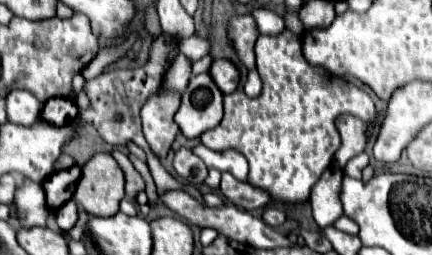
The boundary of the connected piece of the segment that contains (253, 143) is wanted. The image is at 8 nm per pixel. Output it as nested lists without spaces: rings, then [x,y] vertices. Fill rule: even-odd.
[[[284,29],[276,37],[260,37],[256,41],[256,67],[264,81],[264,91],[260,97],[252,99],[246,93],[232,93],[224,97],[224,119],[218,127],[202,133],[202,143],[210,149],[238,149],[250,163],[248,183],[264,189],[282,203],[298,203],[308,201],[310,191],[314,183],[320,179],[320,175],[330,167],[334,153],[340,147],[340,133],[334,127],[334,119],[342,113],[352,113],[356,117],[362,117],[364,121],[370,121],[376,113],[372,97],[358,89],[352,83],[346,83],[344,79],[332,77],[320,67],[308,65],[308,61],[302,55],[302,43],[300,37]]]

